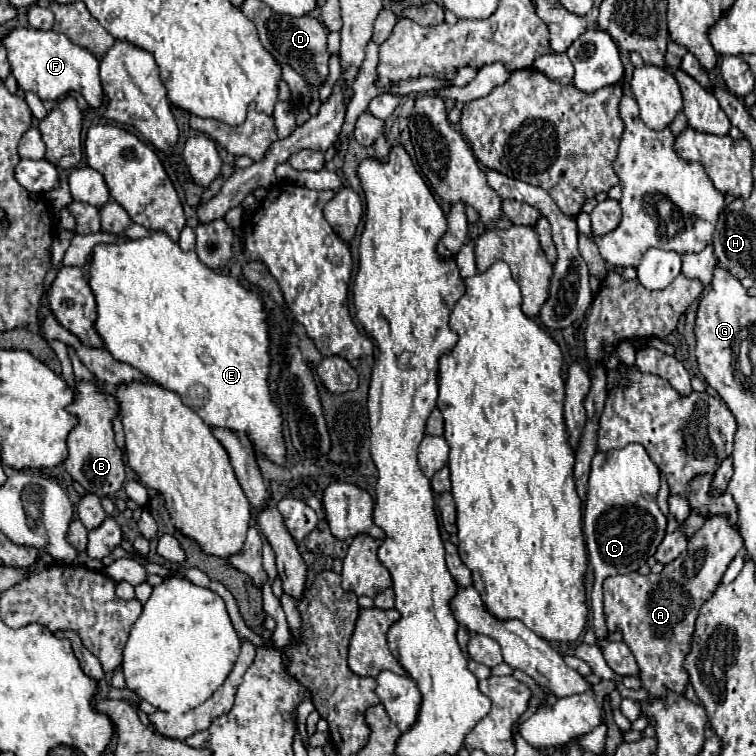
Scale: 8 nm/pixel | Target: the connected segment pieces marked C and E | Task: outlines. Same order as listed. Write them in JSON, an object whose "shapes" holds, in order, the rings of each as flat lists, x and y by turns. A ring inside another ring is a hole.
{"shapes":[[[628,444,620,450,596,452,588,478,584,504,584,536,588,560,594,568,592,590,592,628,598,640,608,636,602,612,602,582,608,576,632,574,654,556,666,534,666,516,656,504,660,490,660,470,646,454,644,446]],[[154,230,146,238,138,238,138,240,114,242,114,244,96,244,94,250,92,250,92,262,88,266,88,284,90,284,92,294,96,298,96,312,98,312,94,328,96,328,98,336,104,340,106,350,116,360,122,360,122,362,138,368,142,374,146,374,154,382,162,384,164,388,170,388,172,392,178,392,182,404,192,408,208,426,222,426,222,428,230,428,238,434,250,434,250,442,256,448,260,448,272,462,284,464,286,446,282,442,282,416,280,416,280,408,272,402,268,382,266,382,268,364,270,364,270,356,268,356,268,344,270,342,268,342,268,324,266,324,268,314,266,314,266,310,262,306,262,298,256,290,238,284,236,278,232,278,224,272,216,272,216,270,206,268,198,260,196,252,180,250,180,246,176,242,172,242,168,238,168,234,162,232,162,230]]]}

